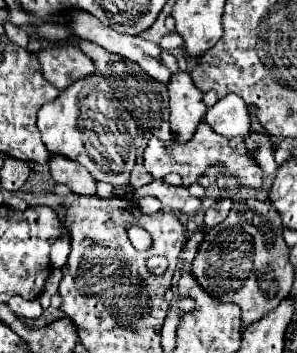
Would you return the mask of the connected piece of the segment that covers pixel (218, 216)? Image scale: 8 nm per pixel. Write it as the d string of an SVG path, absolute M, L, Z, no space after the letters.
M225 198L221 202L215 202L215 204L207 206L207 210L205 210L205 226L207 228L213 228L213 226L221 224L227 218L231 206L233 206L233 200L231 198Z

